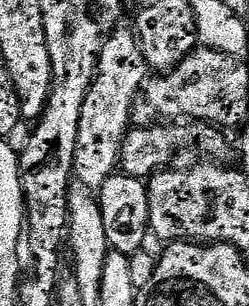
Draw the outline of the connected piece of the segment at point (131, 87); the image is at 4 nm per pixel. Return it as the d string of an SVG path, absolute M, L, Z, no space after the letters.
M124 30L113 31L104 42L96 81L88 90L80 114L74 175L79 186L89 189L98 189L111 175L117 174L120 154L124 152L124 141L134 123L132 106L136 103L136 94L139 93L144 78L150 75L139 38L131 30Z

